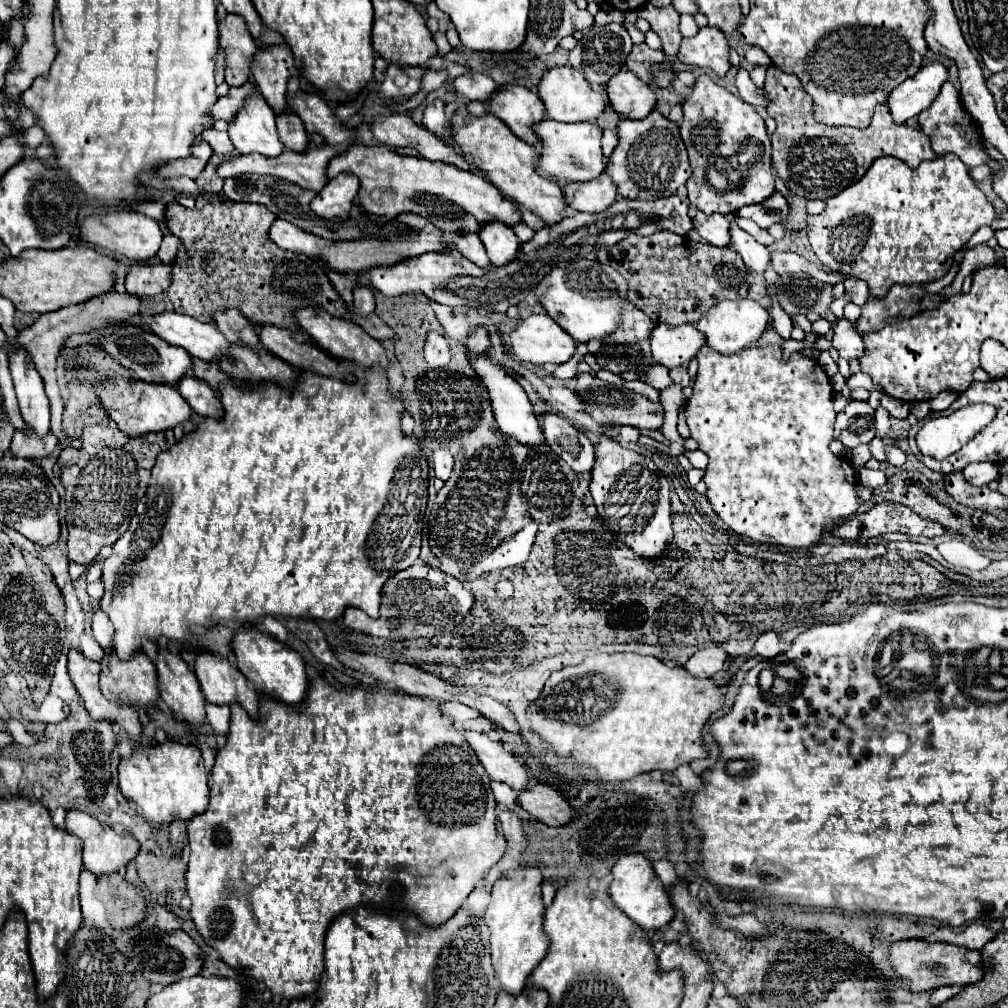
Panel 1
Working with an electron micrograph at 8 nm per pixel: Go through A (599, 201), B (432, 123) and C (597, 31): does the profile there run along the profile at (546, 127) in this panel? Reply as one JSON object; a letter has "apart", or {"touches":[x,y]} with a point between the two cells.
{"A":{"touches":[583,181]},"B":"apart","C":"apart"}

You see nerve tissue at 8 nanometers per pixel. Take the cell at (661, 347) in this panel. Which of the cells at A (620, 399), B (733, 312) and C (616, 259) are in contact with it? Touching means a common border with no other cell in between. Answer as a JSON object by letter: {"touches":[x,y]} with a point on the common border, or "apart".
{"A":"apart","B":{"touches":[700,332]},"C":{"touches":[674,324]}}

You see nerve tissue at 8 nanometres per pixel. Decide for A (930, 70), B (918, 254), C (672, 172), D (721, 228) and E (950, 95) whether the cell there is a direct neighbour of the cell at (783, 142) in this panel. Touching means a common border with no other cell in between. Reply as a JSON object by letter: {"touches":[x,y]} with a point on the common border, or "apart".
{"A":{"touches":[891,116]},"B":{"touches":[878,158]},"C":"apart","D":"apart","E":{"touches":[930,141]}}

